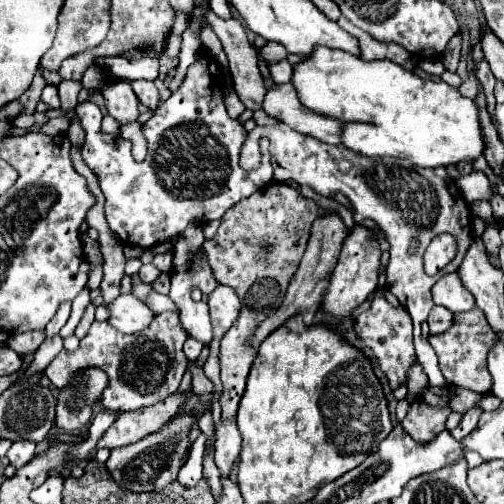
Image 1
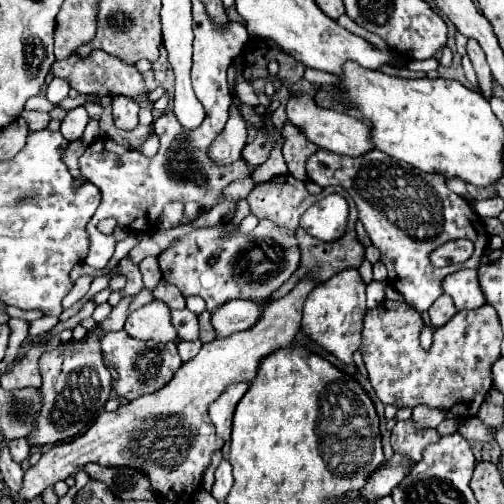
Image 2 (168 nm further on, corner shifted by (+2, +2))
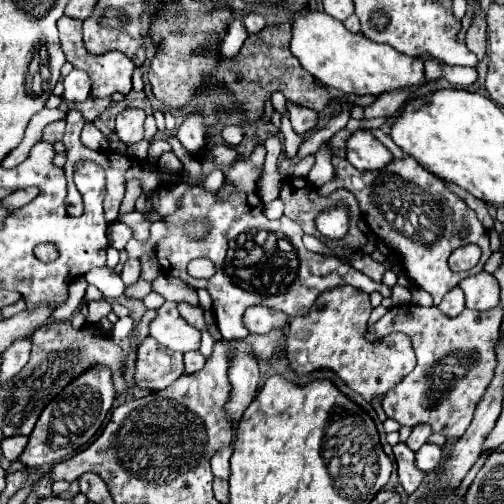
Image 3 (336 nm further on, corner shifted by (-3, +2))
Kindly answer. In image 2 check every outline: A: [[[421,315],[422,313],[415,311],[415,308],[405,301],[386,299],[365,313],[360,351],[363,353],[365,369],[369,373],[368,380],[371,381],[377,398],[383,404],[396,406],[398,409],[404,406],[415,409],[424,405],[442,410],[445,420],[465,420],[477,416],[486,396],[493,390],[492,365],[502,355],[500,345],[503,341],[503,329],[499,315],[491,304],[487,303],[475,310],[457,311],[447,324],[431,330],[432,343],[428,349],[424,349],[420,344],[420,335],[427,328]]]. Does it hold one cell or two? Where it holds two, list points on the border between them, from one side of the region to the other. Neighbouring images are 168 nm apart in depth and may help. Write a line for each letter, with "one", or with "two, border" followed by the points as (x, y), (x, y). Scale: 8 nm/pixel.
A: one

